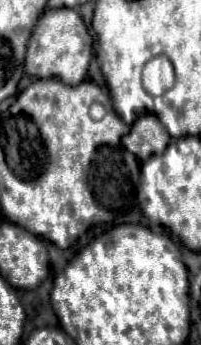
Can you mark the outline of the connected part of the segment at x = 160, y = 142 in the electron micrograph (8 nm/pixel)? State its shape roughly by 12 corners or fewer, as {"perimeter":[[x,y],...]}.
{"perimeter":[[152,113],[136,119],[122,145],[140,161],[162,155],[168,131]]}

